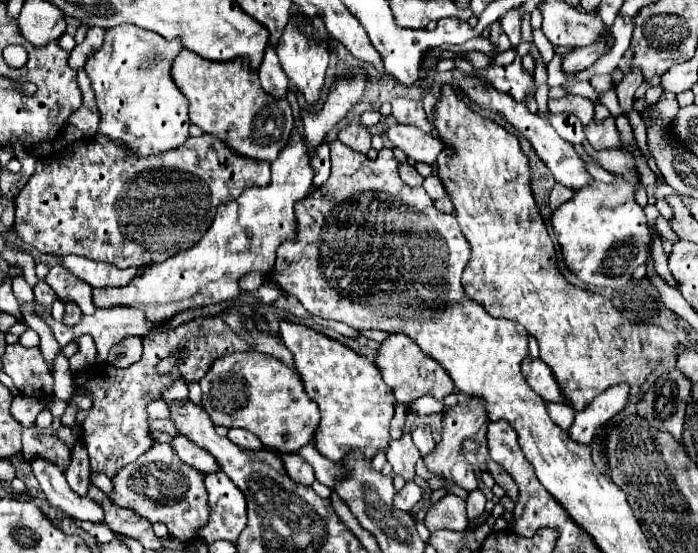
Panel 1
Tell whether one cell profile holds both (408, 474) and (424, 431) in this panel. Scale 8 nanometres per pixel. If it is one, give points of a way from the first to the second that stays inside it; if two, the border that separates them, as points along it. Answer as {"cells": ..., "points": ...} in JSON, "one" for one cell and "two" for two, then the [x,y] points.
{"cells":"two","points":[[411,434],[414,444],[418,447],[418,450],[421,452],[421,457]]}

